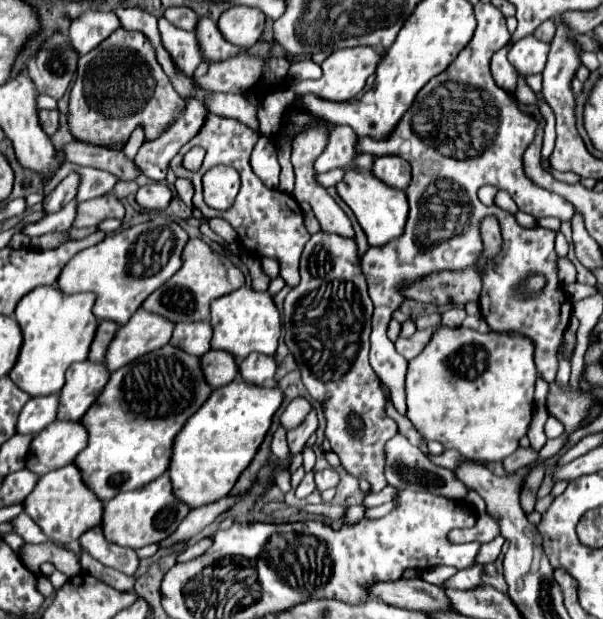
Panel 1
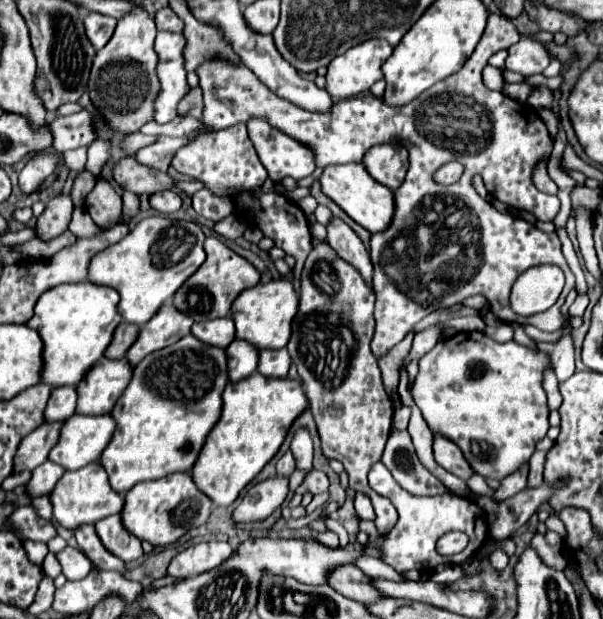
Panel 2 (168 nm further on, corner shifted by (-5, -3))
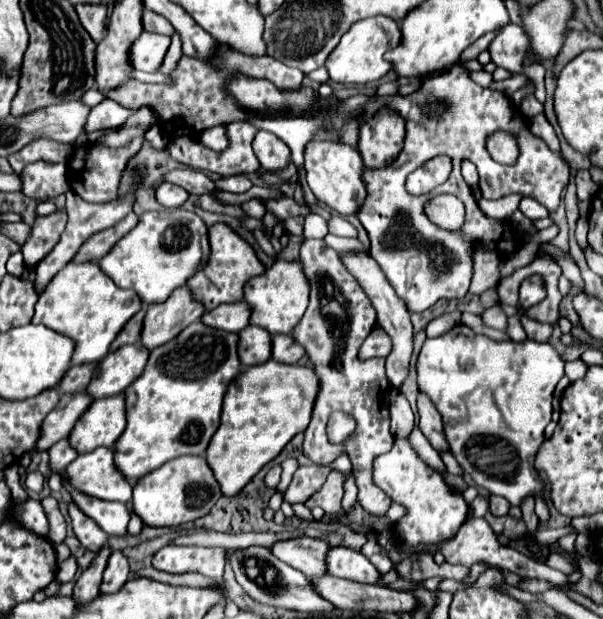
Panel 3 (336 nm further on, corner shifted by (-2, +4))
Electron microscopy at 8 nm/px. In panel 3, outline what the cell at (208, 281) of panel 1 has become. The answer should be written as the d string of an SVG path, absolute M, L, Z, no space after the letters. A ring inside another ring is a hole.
M225 224L211 226L209 244L211 244L211 256L209 256L207 264L187 280L189 292L193 294L193 298L197 302L201 302L205 306L205 310L213 310L219 304L243 300L243 284L249 278L265 272L263 264L259 262L259 258L253 252L253 248L243 238L239 238L229 226L225 226Z

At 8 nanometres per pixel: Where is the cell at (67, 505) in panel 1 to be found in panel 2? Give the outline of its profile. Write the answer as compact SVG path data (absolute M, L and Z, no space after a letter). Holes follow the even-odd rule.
M98 461L86 465L78 471L66 471L62 475L62 479L56 483L54 491L50 493L50 499L52 499L52 505L54 505L56 521L62 527L72 529L72 531L82 523L96 523L102 517L120 513L122 507L124 507L124 497L110 487L108 475Z

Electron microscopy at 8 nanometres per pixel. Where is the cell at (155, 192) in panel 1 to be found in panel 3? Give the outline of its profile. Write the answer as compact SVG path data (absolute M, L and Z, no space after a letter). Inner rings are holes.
M163 182L159 188L157 188L157 202L163 204L165 208L177 208L181 206L185 200L187 200L187 192L181 188L181 186L175 186L175 184L169 184L169 182Z

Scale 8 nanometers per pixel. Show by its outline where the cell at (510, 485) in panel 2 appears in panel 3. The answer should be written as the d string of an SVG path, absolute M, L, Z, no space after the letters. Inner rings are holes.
M477 496L469 506L469 516L485 516L487 508L489 508L489 498Z

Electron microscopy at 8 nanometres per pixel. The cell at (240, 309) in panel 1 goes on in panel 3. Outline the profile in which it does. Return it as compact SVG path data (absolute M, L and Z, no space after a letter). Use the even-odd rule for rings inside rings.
M275 260L265 274L251 278L245 284L245 298L251 308L251 326L259 326L267 330L269 334L289 334L293 326L301 320L307 302L309 302L309 282L305 280L305 274L301 272L301 262L285 262Z

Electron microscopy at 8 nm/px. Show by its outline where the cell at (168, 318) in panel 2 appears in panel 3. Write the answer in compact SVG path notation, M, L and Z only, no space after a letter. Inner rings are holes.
M185 286L177 288L165 302L147 306L141 344L151 350L173 340L181 330L197 322L203 312L205 308L201 308L201 304L197 304L197 300L189 296L189 290Z

